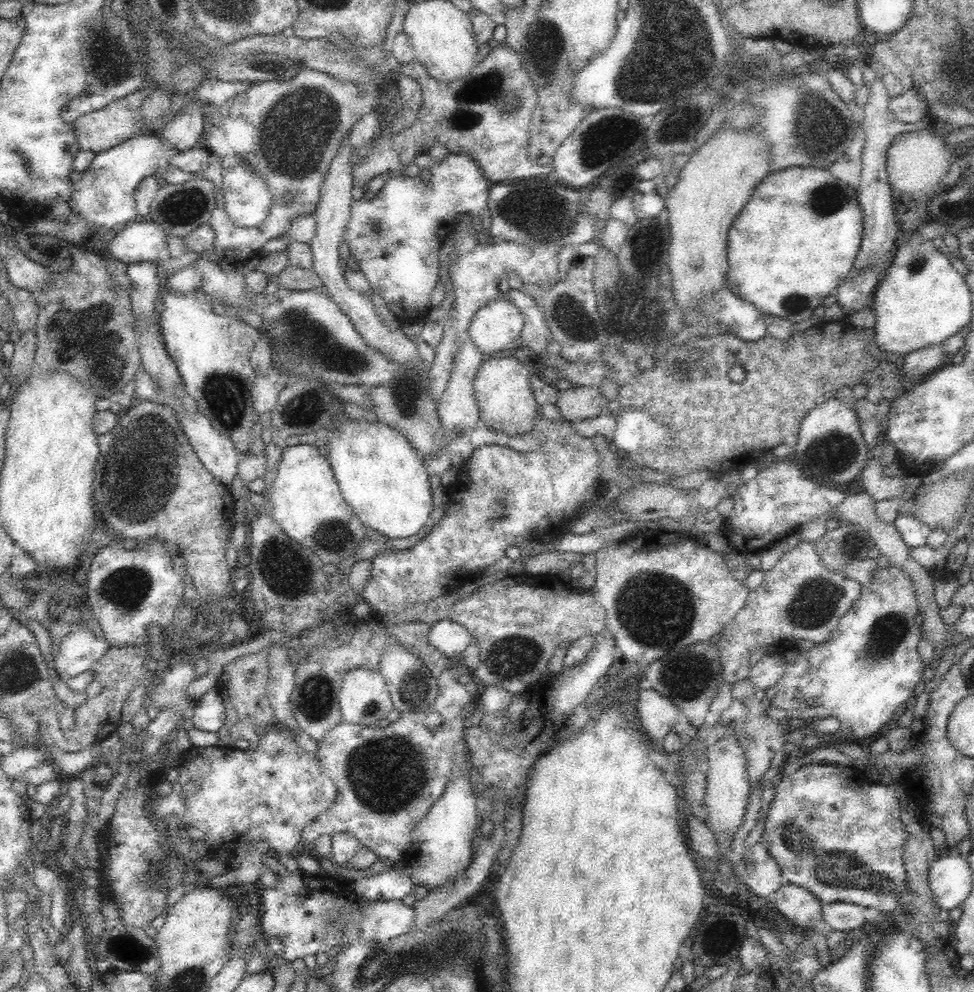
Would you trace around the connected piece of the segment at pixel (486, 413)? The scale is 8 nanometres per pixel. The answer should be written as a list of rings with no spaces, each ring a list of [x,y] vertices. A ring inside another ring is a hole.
[[[488,356],[473,382],[473,391],[479,406],[479,418],[484,425],[508,436],[524,436],[531,431],[540,415],[533,390],[529,368],[512,356]]]

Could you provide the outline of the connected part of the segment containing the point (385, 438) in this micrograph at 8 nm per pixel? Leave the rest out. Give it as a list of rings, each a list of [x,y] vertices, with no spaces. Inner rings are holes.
[[[348,420],[332,432],[332,438],[327,441],[326,446],[325,452],[330,452],[328,459],[343,500],[370,533],[377,534],[382,539],[410,538],[424,528],[434,508],[432,487],[422,456],[404,435],[376,420]]]

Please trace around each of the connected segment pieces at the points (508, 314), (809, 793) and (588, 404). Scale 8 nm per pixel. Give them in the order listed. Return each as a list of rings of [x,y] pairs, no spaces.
[[[501,295],[474,313],[467,335],[480,352],[488,354],[508,351],[509,344],[520,336],[522,329],[522,313]]]
[[[810,764],[783,776],[774,787],[775,797],[767,809],[760,839],[778,863],[784,881],[809,890],[822,906],[851,903],[898,912],[898,897],[910,892],[903,863],[905,834],[898,805],[899,784],[876,784],[856,766]]]
[[[572,386],[559,391],[555,405],[564,421],[571,424],[574,420],[596,418],[607,402],[599,387]]]

